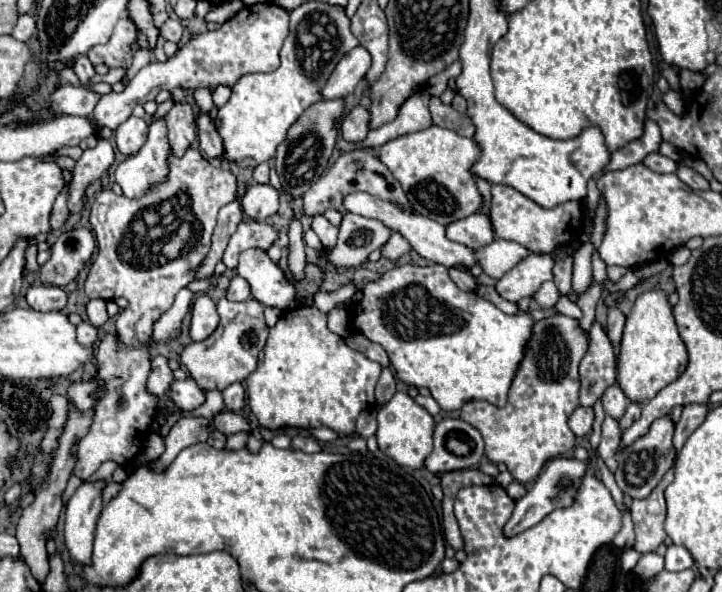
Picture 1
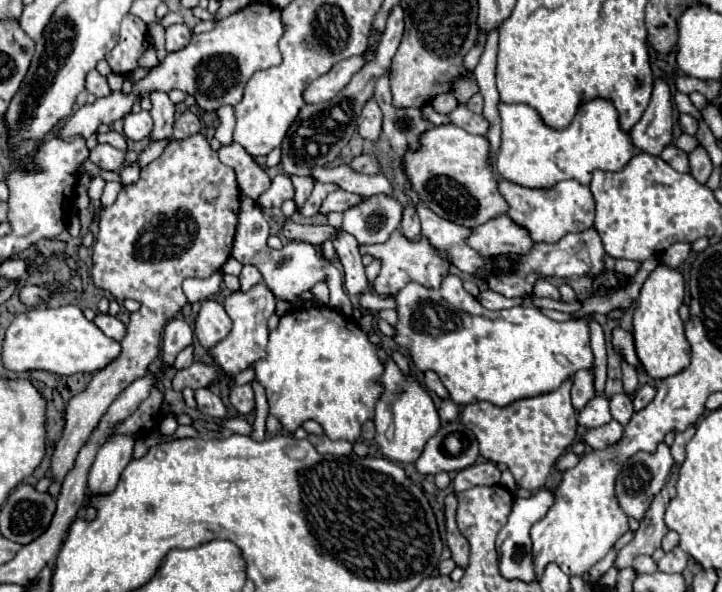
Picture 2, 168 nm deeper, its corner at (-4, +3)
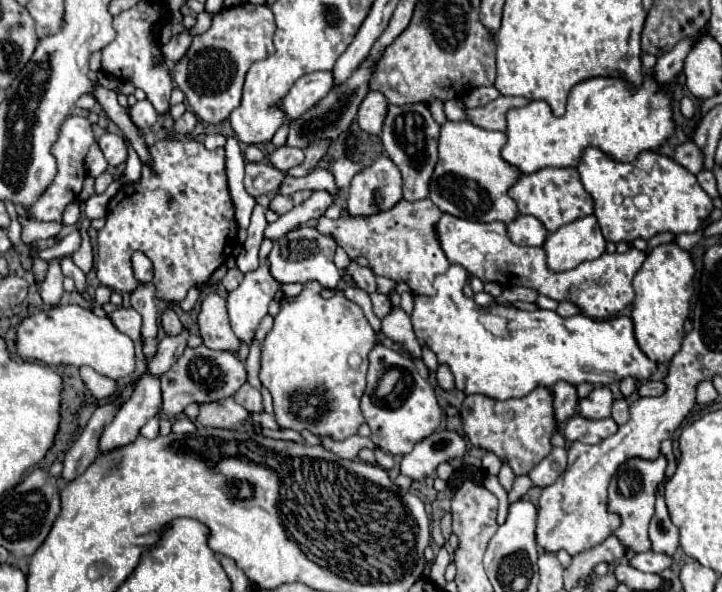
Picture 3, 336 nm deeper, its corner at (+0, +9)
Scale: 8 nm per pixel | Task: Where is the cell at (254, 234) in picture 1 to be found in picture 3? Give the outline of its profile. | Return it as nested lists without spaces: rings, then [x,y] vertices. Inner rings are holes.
[[[428,198],[418,202],[400,200],[392,210],[374,216],[350,218],[346,212],[342,212],[338,220],[322,216],[316,224],[316,230],[324,236],[332,236],[352,260],[364,256],[368,260],[368,266],[378,276],[392,278],[394,282],[406,282],[414,292],[434,296],[434,278],[450,268],[450,262],[446,260],[434,232],[434,224],[440,218],[440,214],[442,212]]]

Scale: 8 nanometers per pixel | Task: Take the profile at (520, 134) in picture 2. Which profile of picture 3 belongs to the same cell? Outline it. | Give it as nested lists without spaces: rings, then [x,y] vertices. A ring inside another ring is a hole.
[[[650,74],[644,76],[640,88],[632,88],[620,78],[590,78],[572,88],[562,118],[556,118],[546,102],[534,100],[522,108],[512,108],[506,122],[508,140],[502,158],[522,174],[534,174],[548,166],[576,168],[588,146],[602,150],[616,162],[634,162],[640,152],[658,148],[674,132],[670,96],[660,92]]]

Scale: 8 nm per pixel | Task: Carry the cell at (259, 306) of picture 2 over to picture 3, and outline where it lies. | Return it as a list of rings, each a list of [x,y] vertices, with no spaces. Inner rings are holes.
[[[262,262],[254,272],[248,272],[242,284],[228,292],[226,306],[230,326],[240,342],[254,342],[260,320],[268,314],[268,304],[278,290],[278,282],[270,276],[268,262]]]

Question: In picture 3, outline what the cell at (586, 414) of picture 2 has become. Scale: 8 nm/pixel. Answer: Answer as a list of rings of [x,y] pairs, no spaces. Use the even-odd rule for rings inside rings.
[[[596,386],[584,400],[580,400],[578,414],[588,420],[600,420],[610,416],[612,408],[612,392],[608,386]]]

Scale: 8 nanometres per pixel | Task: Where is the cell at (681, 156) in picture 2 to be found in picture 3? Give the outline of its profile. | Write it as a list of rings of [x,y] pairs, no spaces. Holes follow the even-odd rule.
[[[684,142],[684,144],[680,144],[680,146],[676,146],[676,150],[674,150],[674,160],[678,162],[678,164],[682,164],[688,172],[692,172],[692,174],[698,174],[700,170],[702,170],[702,154],[700,154],[700,150],[696,148],[696,144],[694,142]]]

